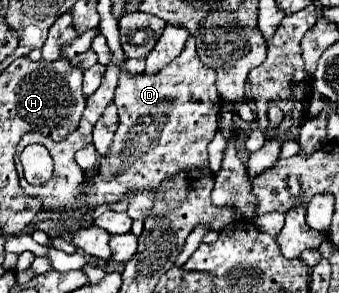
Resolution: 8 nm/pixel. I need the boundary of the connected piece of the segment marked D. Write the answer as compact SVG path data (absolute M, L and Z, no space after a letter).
M188 37L184 51L156 75L128 77L122 67L120 81L114 93L118 107L118 131L108 157L100 159L98 175L84 189L86 219L90 211L102 203L118 201L128 189L136 189L136 197L128 207L132 219L146 221L154 207L154 191L176 171L194 169L204 171L208 165L206 147L218 131L216 117L220 113L220 97L216 93L216 73L202 65L196 55L194 37Z

